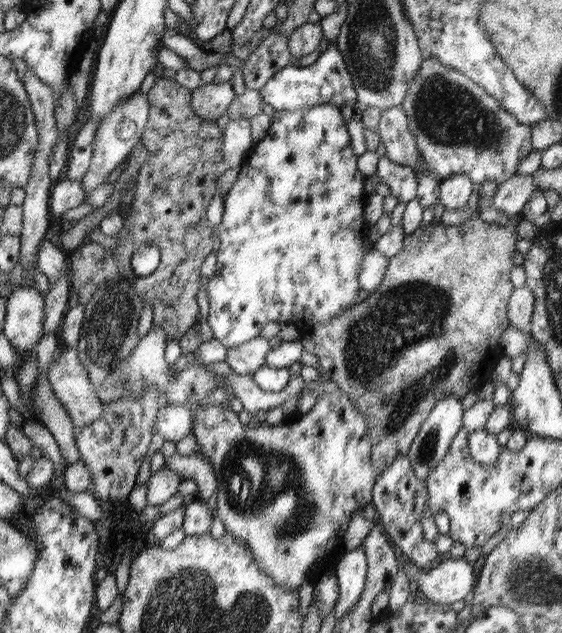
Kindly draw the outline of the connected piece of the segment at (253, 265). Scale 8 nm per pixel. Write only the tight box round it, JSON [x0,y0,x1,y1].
[204,102,369,349]

